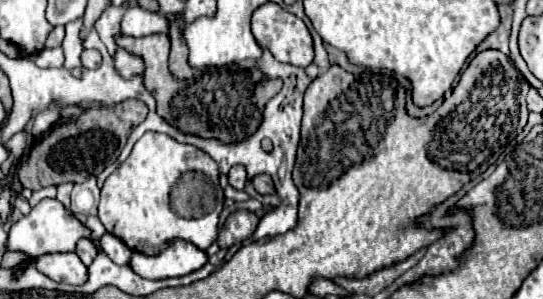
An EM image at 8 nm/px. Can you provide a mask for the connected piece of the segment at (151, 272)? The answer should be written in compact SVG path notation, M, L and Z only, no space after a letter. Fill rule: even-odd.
M175 240L165 252L157 256L145 256L135 252L131 256L131 268L149 280L171 278L171 276L185 276L207 262L207 254L199 250L195 244L185 240Z

